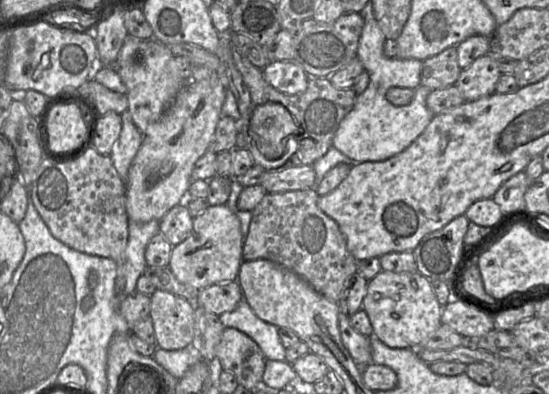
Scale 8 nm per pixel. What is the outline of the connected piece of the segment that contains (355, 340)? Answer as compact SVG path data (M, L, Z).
M339 313L339 330L341 339L359 367L366 367L372 363L372 350L370 337L358 333L351 325L350 317Z

